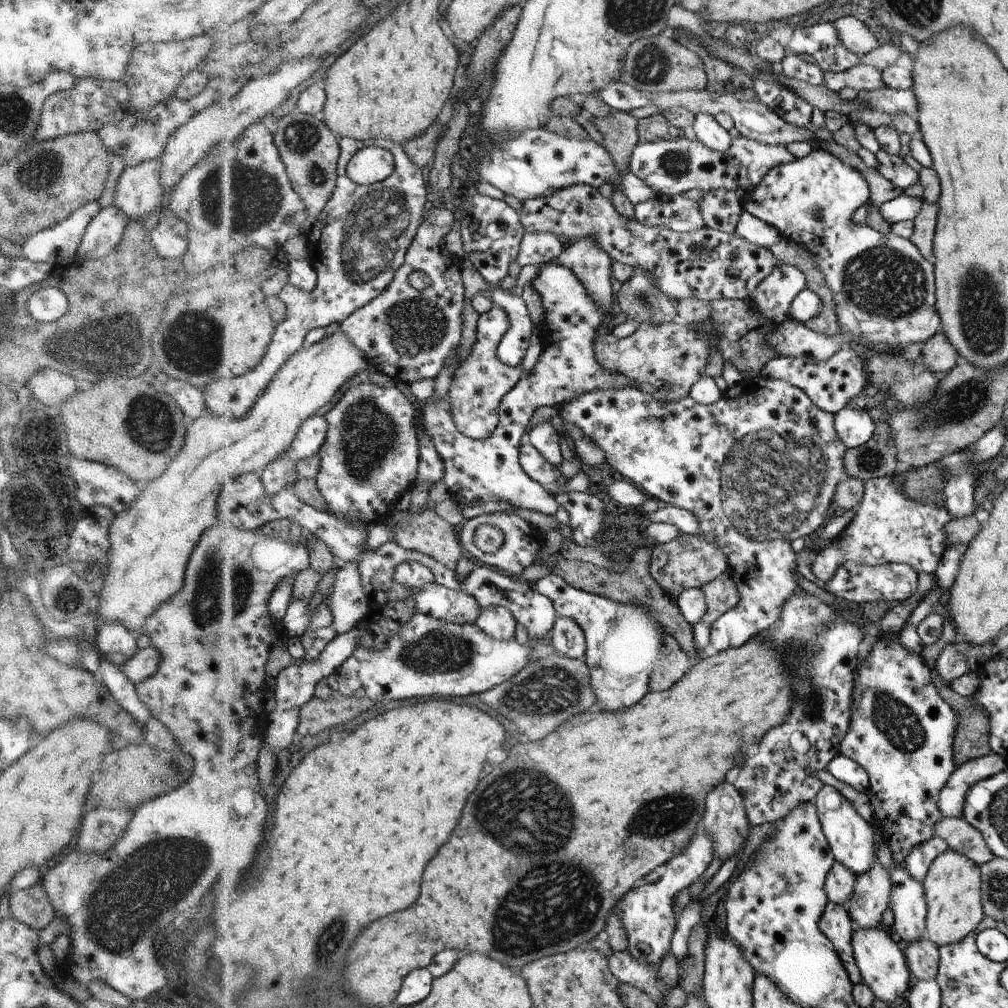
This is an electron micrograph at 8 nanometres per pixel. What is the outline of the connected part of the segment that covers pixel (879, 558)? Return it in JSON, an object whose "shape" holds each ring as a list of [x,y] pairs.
{"shape":[[[893,475],[873,478],[864,484],[866,490],[856,514],[837,539],[822,548],[816,560],[811,560],[812,572],[820,580],[828,582],[834,578],[838,566],[846,560],[868,566],[904,563],[912,566],[918,573],[922,570],[934,572],[944,554],[942,528],[950,520],[950,516],[954,518],[953,512],[946,506],[936,506],[930,502],[922,504],[906,498]]]}

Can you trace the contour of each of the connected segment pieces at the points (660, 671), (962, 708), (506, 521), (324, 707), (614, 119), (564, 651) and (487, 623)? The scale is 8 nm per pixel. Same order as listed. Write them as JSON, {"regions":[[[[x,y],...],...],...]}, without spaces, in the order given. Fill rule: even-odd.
{"regions":[[[[669,633],[662,634],[662,646],[664,646],[663,658],[650,677],[650,691],[668,690],[698,661],[688,658],[688,654],[680,648],[678,641]]],[[[932,669],[932,682],[942,698],[957,711],[958,726],[952,743],[956,766],[990,754],[990,722],[986,708],[980,708],[974,698],[966,698],[952,690],[936,669]]],[[[499,512],[472,517],[460,528],[460,533],[463,546],[466,548],[466,553],[470,554],[476,563],[498,568],[501,572],[510,574],[512,577],[520,576],[528,566],[532,566],[536,554],[540,553],[542,556],[542,552],[544,552],[541,550],[542,540],[536,540],[536,530],[534,530],[532,525],[528,524],[526,520],[518,518],[515,513]],[[484,523],[496,526],[504,532],[504,544],[502,544],[494,554],[486,554],[486,552],[482,552],[482,550],[474,544],[474,532],[476,532],[476,528]]],[[[314,697],[303,706],[301,720],[295,726],[299,736],[316,736],[330,728],[348,724],[362,716],[366,710],[376,706],[375,700],[370,698],[345,698],[322,700]]],[[[612,109],[610,115],[604,118],[591,117],[590,122],[601,132],[601,143],[612,155],[618,174],[630,174],[628,162],[630,162],[632,150],[639,142],[638,118],[629,111]]],[[[557,617],[549,639],[556,653],[571,659],[583,659],[588,648],[585,631],[568,617]]],[[[503,606],[482,607],[481,617],[475,623],[492,638],[508,642],[512,640],[516,628],[516,620],[512,620],[512,612]]]]}

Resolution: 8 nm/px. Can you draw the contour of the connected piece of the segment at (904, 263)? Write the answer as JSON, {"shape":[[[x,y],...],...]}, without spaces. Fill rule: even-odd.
{"shape":[[[821,148],[813,149],[804,158],[777,166],[760,185],[747,192],[742,201],[744,211],[774,226],[782,238],[806,246],[806,250],[816,256],[818,270],[824,274],[824,280],[833,292],[835,312],[840,324],[836,336],[816,335],[788,316],[769,337],[770,348],[776,350],[776,357],[805,358],[808,362],[824,362],[840,349],[847,347],[880,346],[888,348],[890,352],[896,352],[902,351],[908,344],[924,344],[934,334],[943,332],[938,312],[934,308],[934,260],[925,258],[910,239],[892,232],[878,232],[867,223],[854,224],[854,214],[870,202],[870,189],[866,179],[853,166],[847,165]],[[817,210],[821,213],[820,218],[815,216]]]}

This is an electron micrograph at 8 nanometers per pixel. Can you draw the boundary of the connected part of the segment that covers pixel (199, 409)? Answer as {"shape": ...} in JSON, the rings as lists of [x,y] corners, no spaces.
{"shape":[[[168,377],[166,384],[164,384],[161,390],[176,400],[176,404],[188,416],[186,421],[201,418],[207,411],[202,387],[195,387],[188,384],[188,382],[182,382],[181,380]]]}

